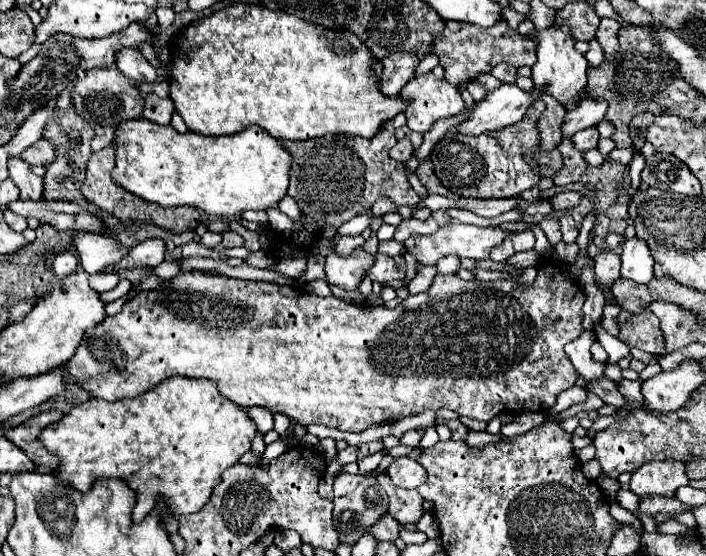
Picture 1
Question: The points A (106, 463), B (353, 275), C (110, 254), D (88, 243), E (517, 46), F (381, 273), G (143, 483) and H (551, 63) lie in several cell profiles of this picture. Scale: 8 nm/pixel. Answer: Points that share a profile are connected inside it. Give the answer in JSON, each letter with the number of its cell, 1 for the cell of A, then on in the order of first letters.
{"A":1,"B":2,"C":3,"D":3,"E":4,"F":5,"G":1,"H":6}

